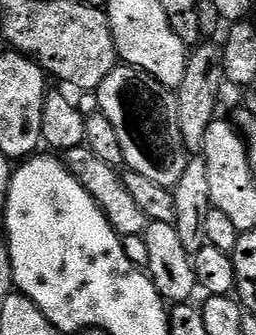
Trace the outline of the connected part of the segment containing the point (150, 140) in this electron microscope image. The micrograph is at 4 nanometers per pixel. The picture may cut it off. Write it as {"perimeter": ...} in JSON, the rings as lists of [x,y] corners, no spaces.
{"perimeter":[[[126,65],[116,66],[101,81],[97,92],[97,110],[113,124],[126,170],[149,177],[156,185],[174,189],[185,173],[189,148],[183,142],[181,125],[177,125],[175,91],[162,87],[151,75]]]}

